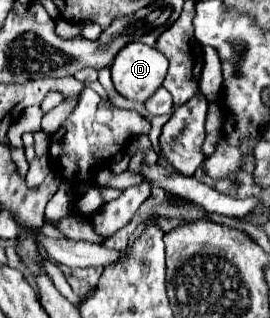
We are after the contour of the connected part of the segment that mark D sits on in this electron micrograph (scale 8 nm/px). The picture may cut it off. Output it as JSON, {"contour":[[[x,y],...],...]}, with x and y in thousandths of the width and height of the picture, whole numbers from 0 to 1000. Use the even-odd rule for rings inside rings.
{"contour":[[[485,132],[419,189],[411,239],[426,277],[478,314],[544,321],[596,277],[626,189],[567,145]]]}

